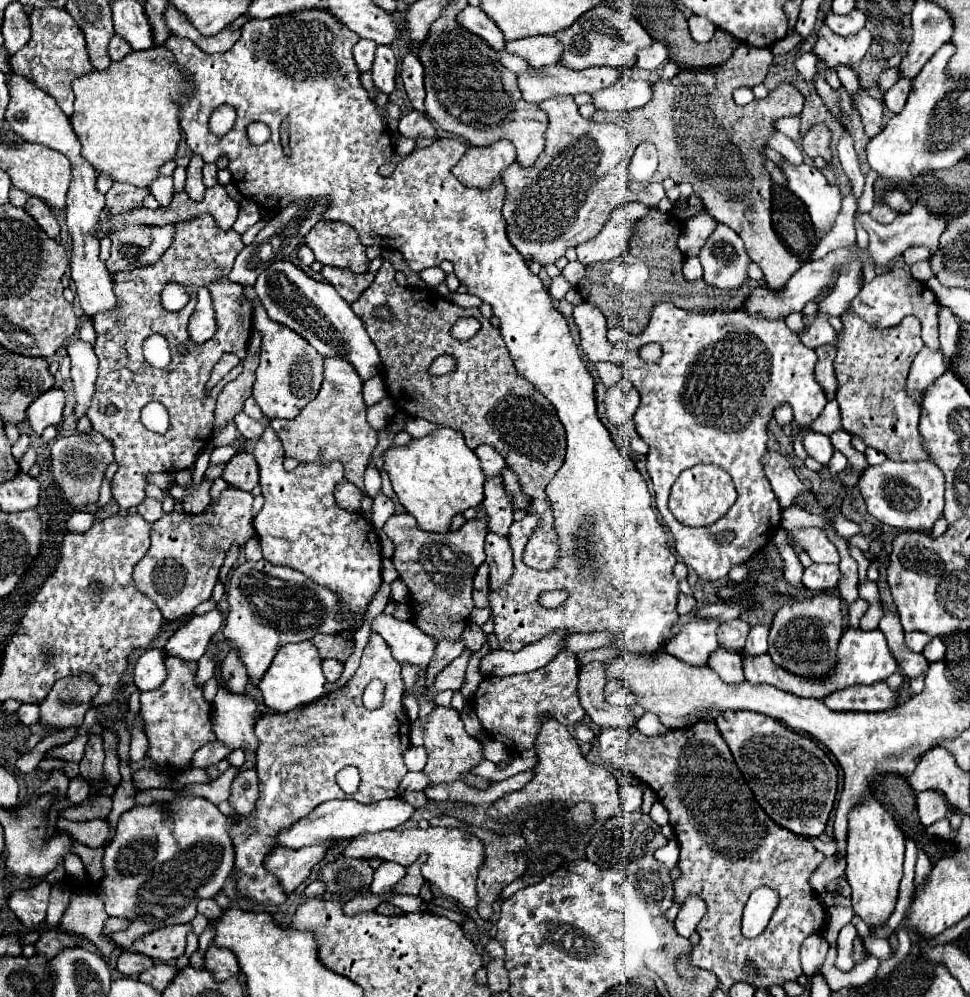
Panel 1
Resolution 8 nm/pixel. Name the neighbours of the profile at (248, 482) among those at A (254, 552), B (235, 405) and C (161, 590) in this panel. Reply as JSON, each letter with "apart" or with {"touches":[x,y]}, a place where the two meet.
{"A":"apart","B":"apart","C":{"touches":[240,489]}}

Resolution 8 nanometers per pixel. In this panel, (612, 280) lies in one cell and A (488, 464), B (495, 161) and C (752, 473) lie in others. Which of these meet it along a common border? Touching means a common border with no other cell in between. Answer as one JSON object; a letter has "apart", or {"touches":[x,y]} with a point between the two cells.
{"A":"apart","B":"apart","C":{"touches":[679,308]}}

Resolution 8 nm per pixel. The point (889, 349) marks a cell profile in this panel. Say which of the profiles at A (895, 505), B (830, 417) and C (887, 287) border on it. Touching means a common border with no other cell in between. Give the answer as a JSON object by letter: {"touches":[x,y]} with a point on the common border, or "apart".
{"A":{"touches":[906,460]},"B":{"touches":[839,412]},"C":{"touches":[891,326]}}

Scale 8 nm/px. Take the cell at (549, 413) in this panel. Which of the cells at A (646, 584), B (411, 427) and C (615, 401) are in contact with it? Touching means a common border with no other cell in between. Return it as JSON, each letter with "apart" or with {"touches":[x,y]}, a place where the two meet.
{"A":{"touches":[555,473]},"B":{"touches":[424,419]},"C":"apart"}

